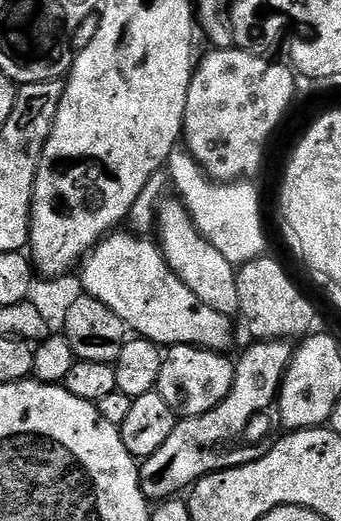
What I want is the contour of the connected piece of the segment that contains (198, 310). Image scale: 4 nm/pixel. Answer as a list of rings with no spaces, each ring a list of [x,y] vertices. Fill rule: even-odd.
[[[115,231],[86,254],[81,273],[85,296],[100,299],[100,303],[112,307],[124,319],[131,334],[156,346],[197,345],[199,349],[226,351],[234,341],[231,318],[212,311],[208,303],[200,303],[174,274],[153,240],[136,237],[129,231]]]

